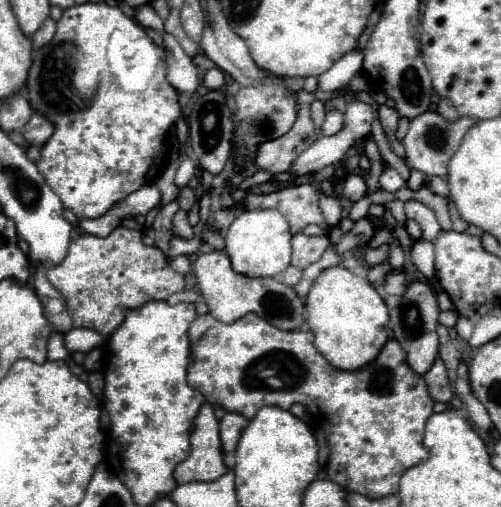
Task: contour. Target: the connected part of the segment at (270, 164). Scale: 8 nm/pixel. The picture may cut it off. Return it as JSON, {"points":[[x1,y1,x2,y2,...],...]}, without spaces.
{"points":[[302,107,302,109,298,109,298,119,296,119,294,127,284,137,260,145,258,155,256,155,256,163,264,171,284,173,290,169,292,161,304,149,308,149,316,139,318,139,318,133,316,133,316,127,310,119,310,109]]}

